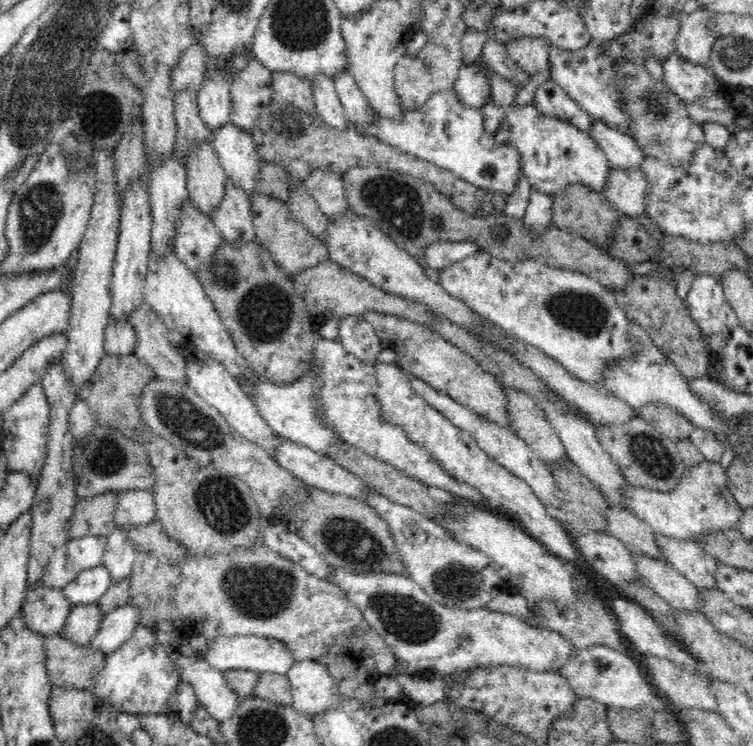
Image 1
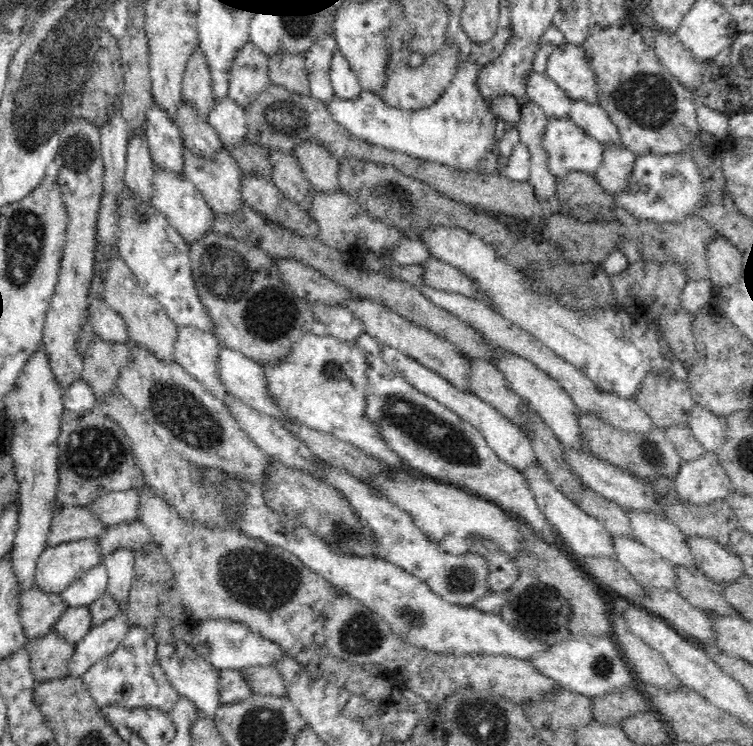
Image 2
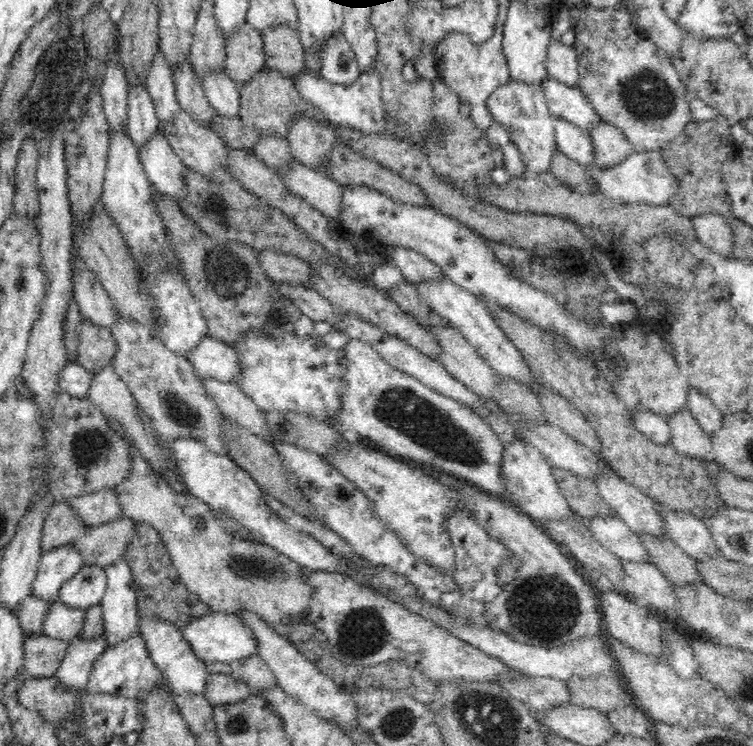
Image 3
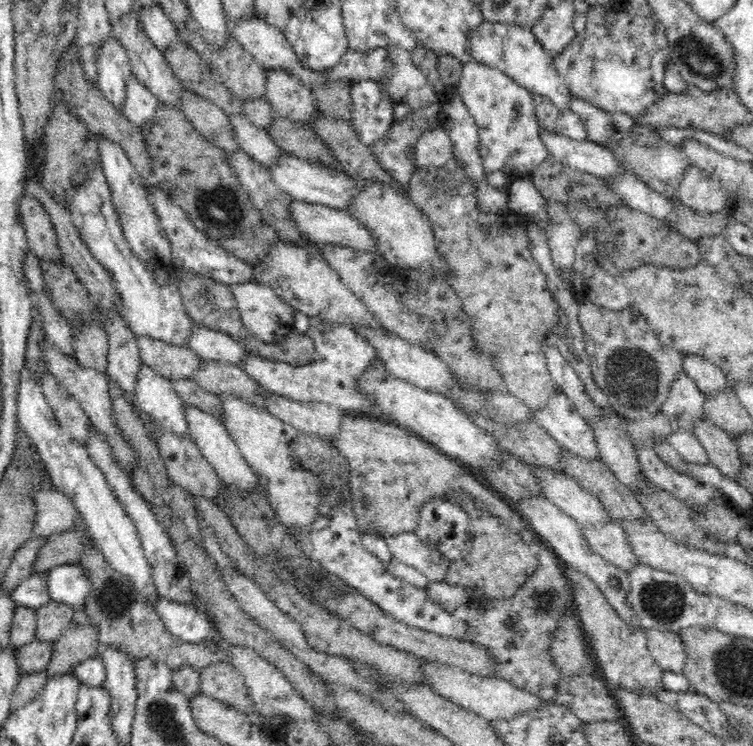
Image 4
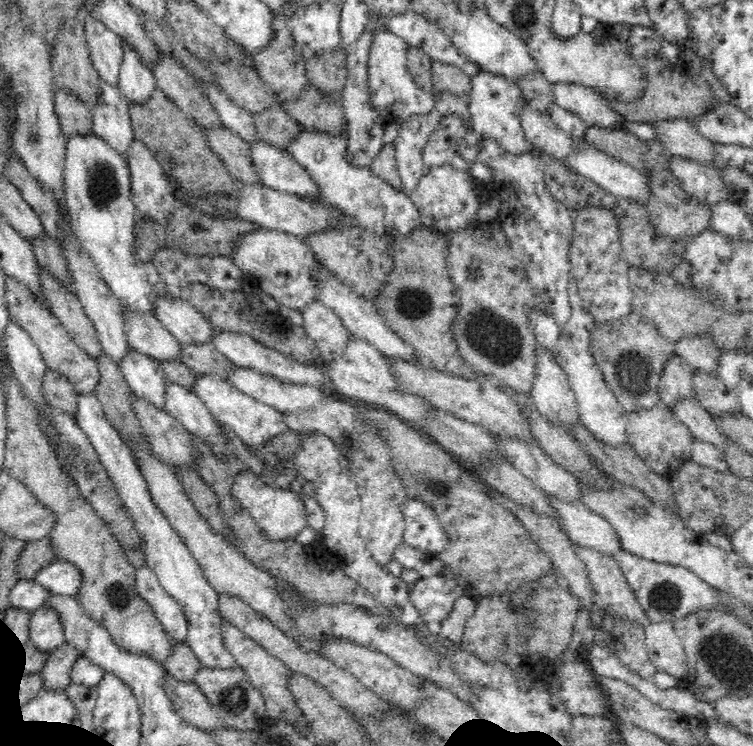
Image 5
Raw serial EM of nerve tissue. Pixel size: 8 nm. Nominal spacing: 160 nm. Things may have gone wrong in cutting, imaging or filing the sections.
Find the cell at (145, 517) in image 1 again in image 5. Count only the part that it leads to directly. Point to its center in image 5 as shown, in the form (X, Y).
(18, 514)

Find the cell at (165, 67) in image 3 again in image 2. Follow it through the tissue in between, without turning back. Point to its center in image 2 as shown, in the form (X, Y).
(166, 145)

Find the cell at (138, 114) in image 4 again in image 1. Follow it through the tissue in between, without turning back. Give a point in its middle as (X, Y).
(197, 239)

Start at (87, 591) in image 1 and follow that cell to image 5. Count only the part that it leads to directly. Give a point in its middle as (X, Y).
(62, 578)

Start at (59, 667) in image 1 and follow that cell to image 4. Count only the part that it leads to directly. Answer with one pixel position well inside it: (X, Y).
(35, 658)

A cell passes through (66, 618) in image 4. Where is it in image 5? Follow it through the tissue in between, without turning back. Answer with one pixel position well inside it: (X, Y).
(46, 630)

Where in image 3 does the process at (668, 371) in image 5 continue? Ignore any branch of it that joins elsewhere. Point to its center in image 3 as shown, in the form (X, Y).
(688, 440)

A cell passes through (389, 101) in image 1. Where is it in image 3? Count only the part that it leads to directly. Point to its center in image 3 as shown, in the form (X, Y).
(356, 25)

